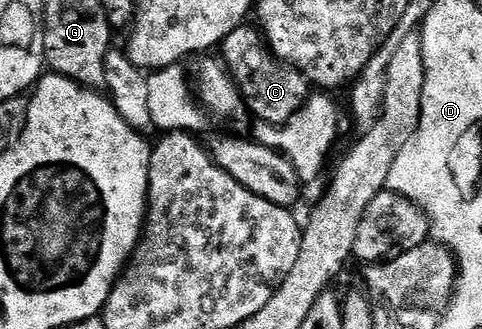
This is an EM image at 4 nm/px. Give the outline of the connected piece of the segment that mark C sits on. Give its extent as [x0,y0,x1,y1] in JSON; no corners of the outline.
[218,25,310,128]

